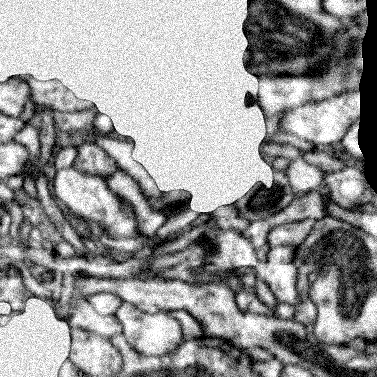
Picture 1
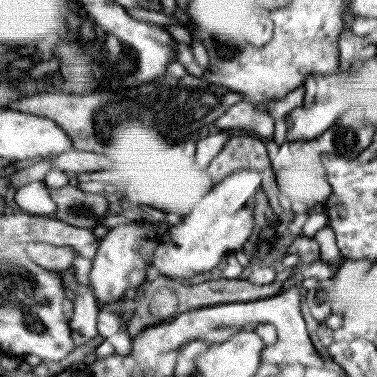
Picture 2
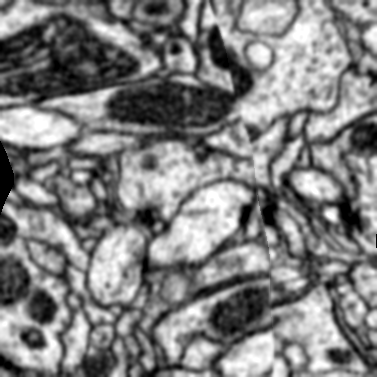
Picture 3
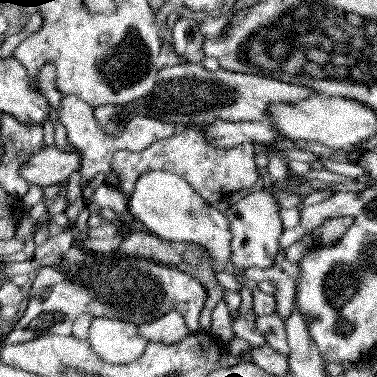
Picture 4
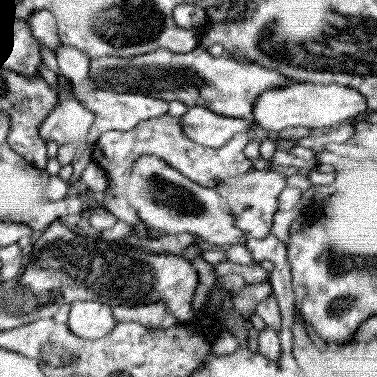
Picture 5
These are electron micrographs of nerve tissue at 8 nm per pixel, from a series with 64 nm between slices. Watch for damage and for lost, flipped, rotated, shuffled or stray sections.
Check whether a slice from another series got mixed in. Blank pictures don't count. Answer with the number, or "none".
none

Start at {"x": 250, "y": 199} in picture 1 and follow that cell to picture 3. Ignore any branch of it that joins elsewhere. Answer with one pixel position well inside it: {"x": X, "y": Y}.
{"x": 79, "y": 204}

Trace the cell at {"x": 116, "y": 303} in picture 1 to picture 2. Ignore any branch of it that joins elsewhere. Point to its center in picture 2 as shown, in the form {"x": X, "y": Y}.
{"x": 266, "y": 332}

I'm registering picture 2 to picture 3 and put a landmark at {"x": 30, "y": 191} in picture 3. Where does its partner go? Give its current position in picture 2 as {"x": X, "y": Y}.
{"x": 31, "y": 202}

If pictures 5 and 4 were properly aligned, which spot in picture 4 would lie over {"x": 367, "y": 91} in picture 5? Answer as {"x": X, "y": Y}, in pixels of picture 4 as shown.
{"x": 368, "y": 105}

